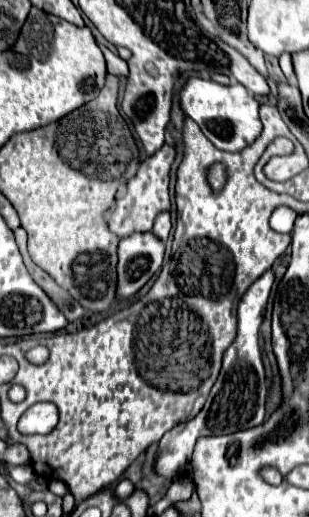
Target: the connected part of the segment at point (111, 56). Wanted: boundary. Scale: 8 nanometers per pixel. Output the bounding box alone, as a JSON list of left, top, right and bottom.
[102,45,128,77]

